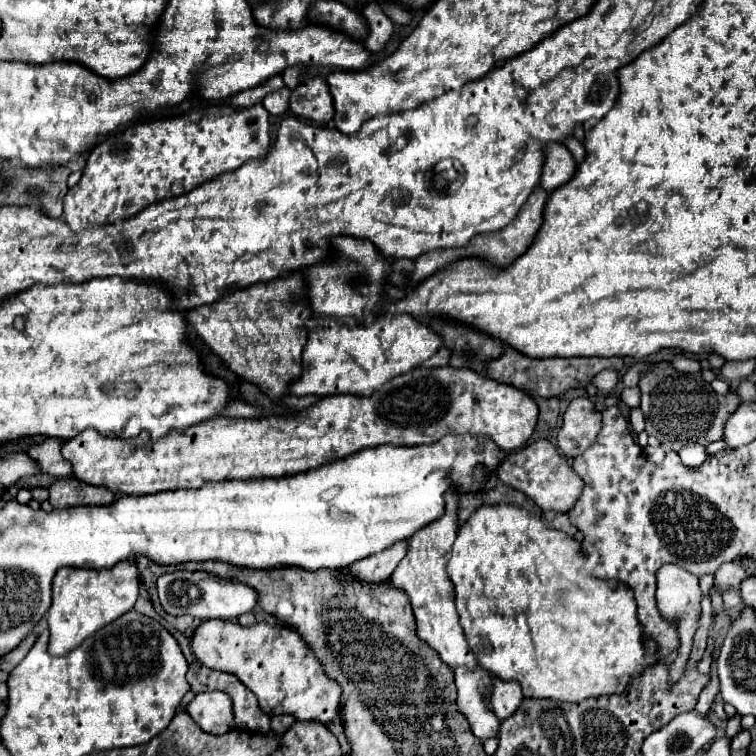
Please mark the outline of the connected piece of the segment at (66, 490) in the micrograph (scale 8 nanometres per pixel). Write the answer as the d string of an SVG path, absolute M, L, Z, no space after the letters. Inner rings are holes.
M59 479L49 487L49 503L55 509L69 509L69 507L79 507L79 505L111 505L113 503L113 493L87 485L79 479Z

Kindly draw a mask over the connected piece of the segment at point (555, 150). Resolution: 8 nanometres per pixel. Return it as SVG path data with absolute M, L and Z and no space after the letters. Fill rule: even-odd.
M547 143L541 187L551 193L559 185L567 183L567 179L573 177L575 169L577 169L577 163L563 143Z

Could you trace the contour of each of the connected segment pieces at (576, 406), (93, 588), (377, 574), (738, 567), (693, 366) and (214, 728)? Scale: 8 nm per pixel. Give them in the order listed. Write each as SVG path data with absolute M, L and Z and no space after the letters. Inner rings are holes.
M573 399L557 433L557 447L567 459L581 455L601 429L601 413L589 399Z
M123 561L115 563L115 567L95 571L95 569L73 569L73 567L63 567L57 571L53 579L53 603L51 609L47 611L47 621L49 621L49 631L51 631L51 655L67 655L73 651L79 643L83 643L89 635L93 635L97 629L105 627L107 623L115 621L123 613L131 611L139 595L139 573L137 565L133 561Z
M399 541L399 543L383 549L381 553L369 555L365 559L349 565L339 577L341 579L359 579L363 583L381 583L391 577L393 569L397 567L397 563L403 559L405 553L407 553L407 541Z
M731 561L731 563L723 563L723 567L719 567L717 577L715 577L715 587L719 591L725 591L727 587L737 589L739 583L747 577L747 571L743 569L743 565L739 561Z
M677 355L673 359L673 367L677 367L683 373L699 373L701 371L701 364L698 360L685 357L685 355Z
M207 691L197 693L185 711L195 719L195 723L211 733L211 735L223 735L235 727L233 715L231 715L231 699L223 691Z

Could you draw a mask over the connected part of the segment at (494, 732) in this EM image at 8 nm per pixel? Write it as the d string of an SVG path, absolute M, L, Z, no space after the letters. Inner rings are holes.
M457 667L455 685L459 693L457 697L459 713L463 713L465 719L469 721L473 735L479 737L481 741L497 737L501 721L497 719L489 703L493 675L489 671L483 671L483 667L475 667L475 669Z

